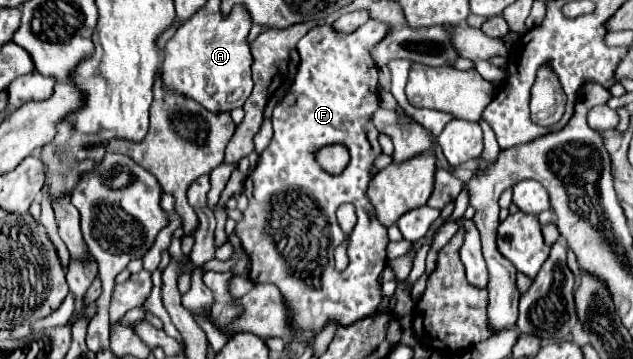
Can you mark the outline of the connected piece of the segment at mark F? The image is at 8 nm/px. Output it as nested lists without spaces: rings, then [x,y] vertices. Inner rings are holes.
[[[368,20],[354,32],[338,32],[330,24],[314,26],[300,42],[300,66],[288,94],[272,112],[274,136],[268,148],[260,154],[256,168],[248,174],[244,182],[244,192],[248,198],[248,208],[244,210],[244,220],[236,224],[236,236],[242,242],[244,252],[250,258],[250,280],[254,284],[270,282],[276,284],[286,300],[286,306],[292,308],[292,324],[302,330],[302,338],[308,340],[312,332],[320,332],[328,320],[336,320],[342,326],[354,324],[362,318],[372,316],[378,310],[382,300],[378,276],[386,266],[386,246],[388,236],[386,228],[378,222],[374,206],[366,196],[370,182],[370,168],[374,158],[380,154],[378,132],[370,116],[378,110],[378,66],[368,48],[374,48],[392,30],[390,24]],[[330,144],[344,144],[350,152],[350,162],[340,176],[326,174],[318,162],[316,152]],[[352,202],[356,208],[358,222],[350,234],[348,258],[350,264],[344,272],[334,270],[334,248],[346,240],[342,228],[336,220],[336,210],[340,204]]]

